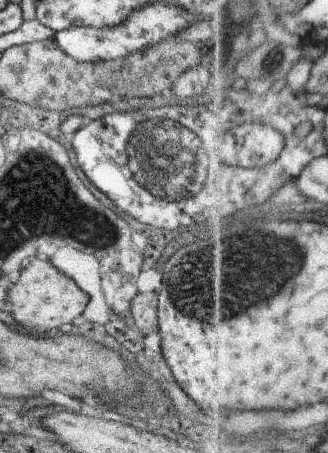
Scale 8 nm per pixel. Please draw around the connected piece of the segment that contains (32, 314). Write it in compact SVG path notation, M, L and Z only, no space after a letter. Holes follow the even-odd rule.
M36 256L30 266L20 274L20 280L10 287L7 300L14 304L14 320L26 330L32 330L44 336L55 332L64 324L70 324L74 318L81 318L90 297L73 281L60 274L48 256ZM44 258L44 260L42 260Z

